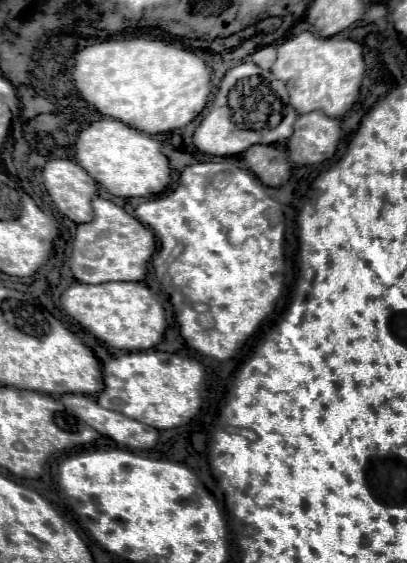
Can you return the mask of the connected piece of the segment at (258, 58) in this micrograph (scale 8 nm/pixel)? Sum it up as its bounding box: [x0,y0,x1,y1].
[246,45,276,69]

